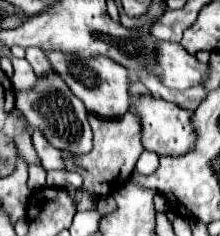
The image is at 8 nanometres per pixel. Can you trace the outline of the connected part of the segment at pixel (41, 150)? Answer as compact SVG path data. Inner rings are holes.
M32 129L32 141L34 141L34 147L38 151L38 157L42 159L42 167L48 171L48 169L56 169L56 171L64 171L64 161L62 161L62 151L54 149L46 139L44 135L38 131L38 129Z

